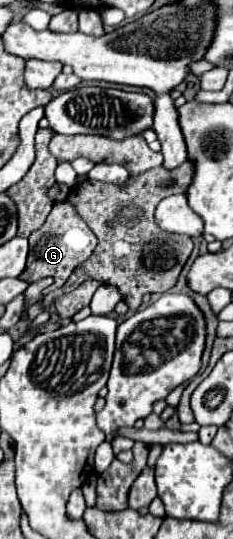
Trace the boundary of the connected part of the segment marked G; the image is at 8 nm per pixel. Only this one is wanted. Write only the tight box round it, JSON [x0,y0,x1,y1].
[20,199,98,293]

